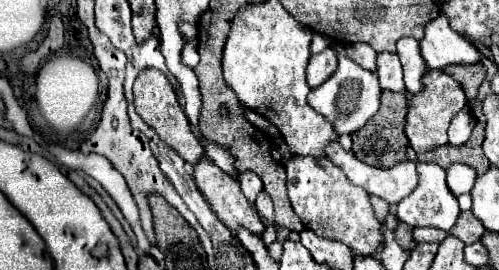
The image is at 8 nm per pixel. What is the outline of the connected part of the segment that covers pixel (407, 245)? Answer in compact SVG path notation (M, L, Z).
M399 220L397 228L393 232L395 232L395 240L401 248L413 250L417 246L417 242L413 240L413 228L409 228L409 224L401 224L401 220Z

